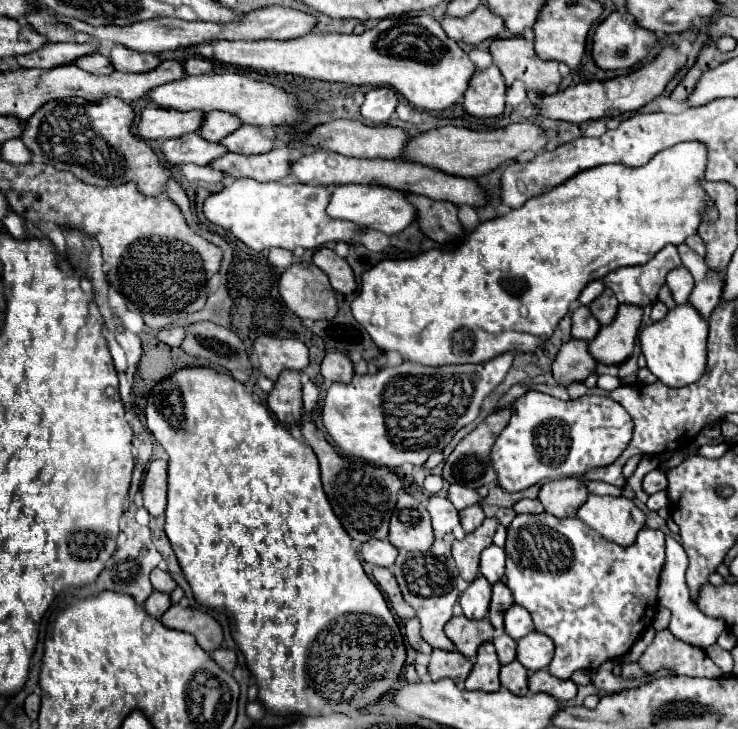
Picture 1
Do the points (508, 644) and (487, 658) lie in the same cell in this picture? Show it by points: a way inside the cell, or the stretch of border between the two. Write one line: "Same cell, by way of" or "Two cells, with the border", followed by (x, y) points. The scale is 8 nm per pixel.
Two cells, with the border (492, 641), (494, 643), (501, 665)

